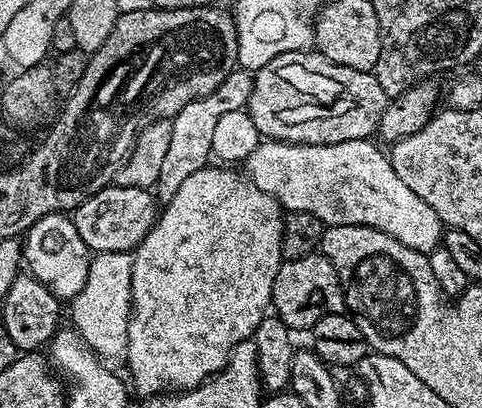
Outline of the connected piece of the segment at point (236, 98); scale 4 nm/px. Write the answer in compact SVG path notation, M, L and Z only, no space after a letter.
M236 68L225 77L225 80L221 81L217 88L213 89L213 92L185 105L171 119L173 133L169 139L169 148L163 163L161 163L161 172L157 175L153 187L153 193L160 203L166 204L169 200L173 200L173 196L177 196L183 181L187 177L193 176L193 172L197 172L202 166L206 166L212 161L213 132L216 130L221 116L224 116L225 112L237 112L244 109L252 92L252 71Z

